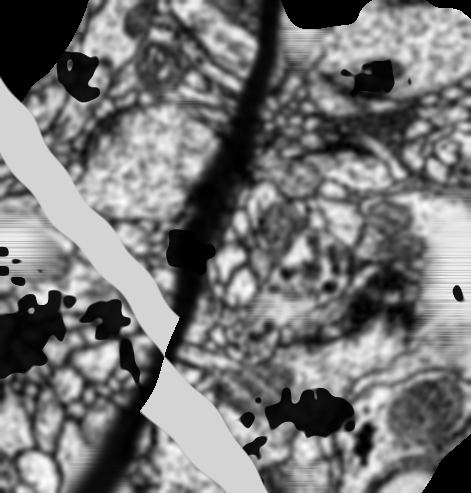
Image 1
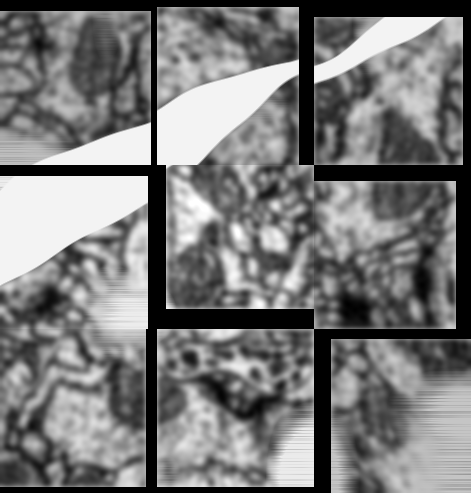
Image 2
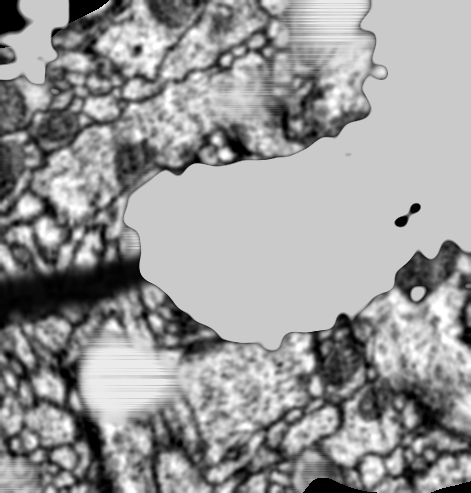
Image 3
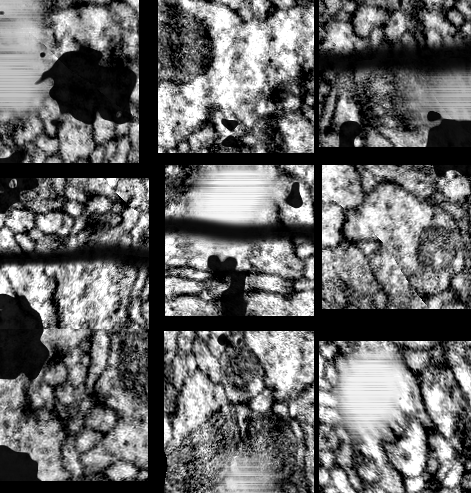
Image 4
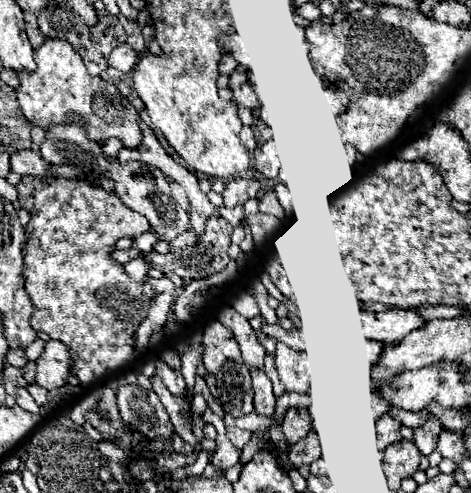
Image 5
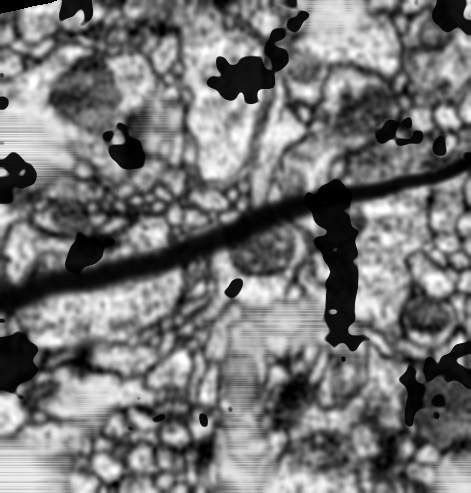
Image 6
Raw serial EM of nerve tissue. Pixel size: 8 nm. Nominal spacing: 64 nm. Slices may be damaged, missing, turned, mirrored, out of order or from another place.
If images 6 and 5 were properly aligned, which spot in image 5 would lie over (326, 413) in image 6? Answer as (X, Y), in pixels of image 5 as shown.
(166, 438)

